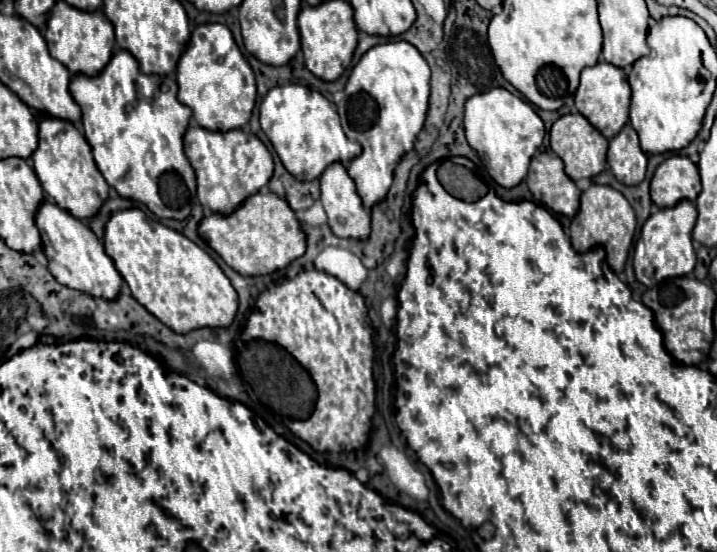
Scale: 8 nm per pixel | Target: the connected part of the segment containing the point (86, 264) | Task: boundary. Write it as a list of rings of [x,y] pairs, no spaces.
[[[45,201],[37,211],[37,227],[43,239],[43,253],[49,259],[49,271],[61,285],[79,289],[93,297],[103,297],[105,301],[117,299],[123,285],[123,277],[115,269],[111,257],[105,253],[103,243],[95,237],[87,223],[75,219],[51,201]]]

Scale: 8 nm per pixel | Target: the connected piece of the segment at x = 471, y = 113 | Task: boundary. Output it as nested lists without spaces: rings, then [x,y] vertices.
[[[501,87],[473,95],[465,103],[463,127],[467,143],[477,151],[487,175],[505,189],[511,189],[523,181],[529,161],[545,137],[545,125],[533,107]]]

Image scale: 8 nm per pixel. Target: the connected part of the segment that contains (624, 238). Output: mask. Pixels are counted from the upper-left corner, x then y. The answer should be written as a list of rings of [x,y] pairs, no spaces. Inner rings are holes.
[[[591,185],[583,195],[581,195],[581,209],[579,213],[573,217],[571,221],[571,245],[575,251],[583,253],[589,251],[595,245],[601,245],[607,251],[607,259],[609,259],[609,267],[615,273],[621,273],[633,243],[633,235],[635,235],[635,211],[629,205],[629,201],[613,187],[609,185]]]

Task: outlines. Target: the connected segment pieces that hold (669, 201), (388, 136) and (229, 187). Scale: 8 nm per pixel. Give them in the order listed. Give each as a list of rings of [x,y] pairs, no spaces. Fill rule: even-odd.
[[[671,155],[651,179],[651,199],[657,207],[673,207],[679,201],[695,201],[701,193],[699,169],[689,157]]]
[[[393,41],[369,49],[349,75],[337,113],[345,135],[363,149],[359,157],[349,161],[347,173],[355,181],[357,193],[367,209],[385,199],[397,163],[413,149],[413,143],[423,129],[429,107],[429,81],[431,71],[427,61],[407,41]]]
[[[189,127],[183,141],[185,155],[197,175],[197,199],[211,213],[233,213],[249,195],[255,195],[273,177],[273,157],[253,133],[247,135],[241,129],[213,133],[203,127]]]

